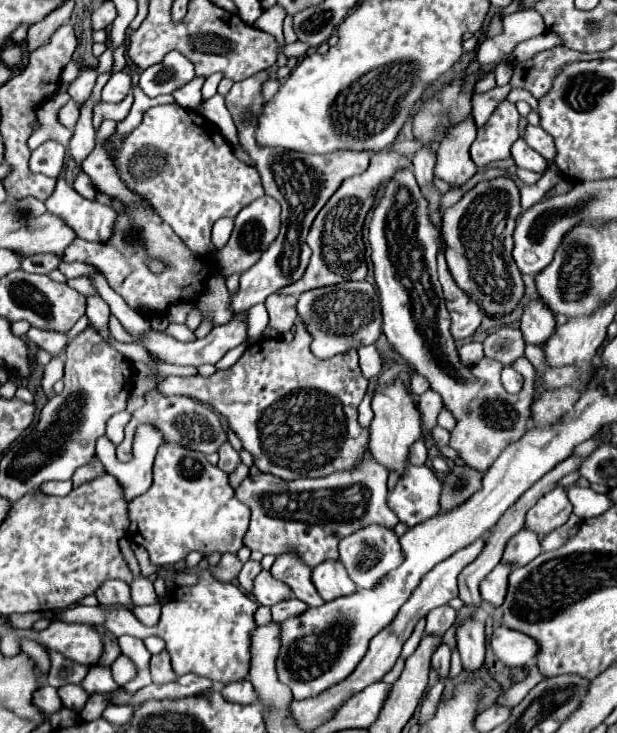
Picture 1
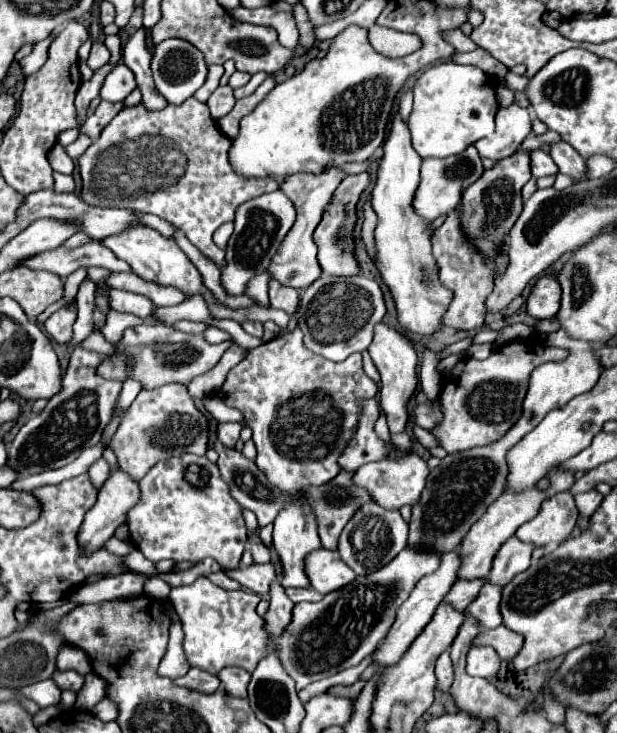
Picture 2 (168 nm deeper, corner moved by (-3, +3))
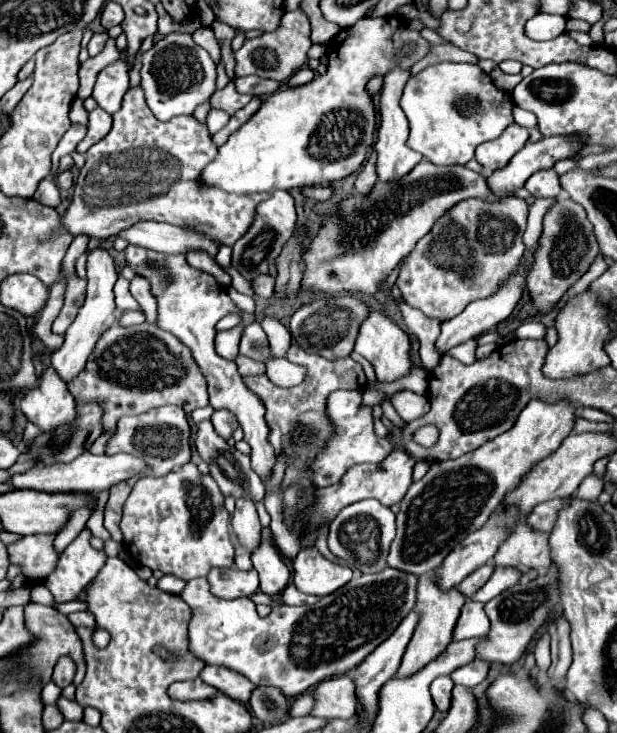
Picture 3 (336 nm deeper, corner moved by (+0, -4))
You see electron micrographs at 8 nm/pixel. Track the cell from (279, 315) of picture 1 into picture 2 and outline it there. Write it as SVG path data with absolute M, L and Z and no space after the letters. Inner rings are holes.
M278 281L268 283L268 295L270 295L270 305L274 309L282 309L288 315L294 315L298 311L298 291L280 285Z

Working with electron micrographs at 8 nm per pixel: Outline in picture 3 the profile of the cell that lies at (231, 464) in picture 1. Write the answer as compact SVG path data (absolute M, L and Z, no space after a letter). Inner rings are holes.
M215 410L211 416L211 422L213 422L215 430L219 432L219 436L223 436L225 440L229 440L233 430L239 426L235 416L231 416L231 412L227 412L227 410Z

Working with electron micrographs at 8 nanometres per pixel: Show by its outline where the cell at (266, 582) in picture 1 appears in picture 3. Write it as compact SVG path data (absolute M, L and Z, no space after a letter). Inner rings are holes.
M211 568L207 580L211 584L211 592L219 598L253 596L259 588L255 570L243 572L237 568Z

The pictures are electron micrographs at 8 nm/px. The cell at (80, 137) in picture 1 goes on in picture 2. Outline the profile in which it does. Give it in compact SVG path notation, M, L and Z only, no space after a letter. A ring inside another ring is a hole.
M80 133L80 135L78 135L78 139L66 147L66 153L68 153L70 157L80 157L80 155L84 153L84 149L86 149L86 147L90 147L90 143L92 143L92 139L90 139L90 137L86 137L84 133Z

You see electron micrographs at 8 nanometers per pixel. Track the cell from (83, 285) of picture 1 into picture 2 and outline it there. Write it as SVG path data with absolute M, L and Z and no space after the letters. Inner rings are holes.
M108 287L106 295L108 295L108 301L110 301L110 307L116 309L116 311L126 311L126 313L134 313L138 317L148 317L156 309L156 305L148 297L138 295L138 293Z

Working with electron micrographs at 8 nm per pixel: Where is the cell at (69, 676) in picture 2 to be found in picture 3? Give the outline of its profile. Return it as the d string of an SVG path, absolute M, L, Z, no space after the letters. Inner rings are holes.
M63 656L57 660L55 664L55 670L53 670L53 682L59 686L59 688L65 688L73 682L73 676L75 676L75 662L69 658L69 656Z

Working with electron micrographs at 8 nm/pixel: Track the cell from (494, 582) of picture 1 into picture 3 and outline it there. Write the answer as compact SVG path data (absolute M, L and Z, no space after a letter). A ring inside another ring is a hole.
M467 600L461 608L461 616L455 624L453 640L465 640L465 638L479 638L489 632L489 618L483 610L483 604Z

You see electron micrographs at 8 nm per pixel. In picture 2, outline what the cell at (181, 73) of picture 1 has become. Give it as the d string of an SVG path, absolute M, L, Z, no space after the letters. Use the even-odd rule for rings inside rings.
M166 39L154 49L154 55L152 55L154 83L156 83L156 89L160 91L160 95L168 99L168 103L180 105L188 97L192 97L194 91L204 85L206 73L208 73L208 67L204 63L202 53L194 45L190 45L188 41Z

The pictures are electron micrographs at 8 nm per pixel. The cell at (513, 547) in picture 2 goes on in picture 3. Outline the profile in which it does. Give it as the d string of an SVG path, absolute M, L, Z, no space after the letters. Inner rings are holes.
M497 566L495 572L493 572L493 576L487 580L487 584L485 584L485 586L477 592L477 596L473 596L471 600L485 604L485 602L489 602L491 598L499 596L503 590L515 586L515 584L519 582L519 578L521 578L521 572L519 572L519 570Z

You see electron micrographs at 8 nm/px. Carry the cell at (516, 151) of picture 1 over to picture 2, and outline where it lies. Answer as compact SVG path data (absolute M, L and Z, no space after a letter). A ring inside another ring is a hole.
M536 149L530 153L530 169L534 177L546 177L546 175L558 173L558 167L554 165L552 157L542 149Z

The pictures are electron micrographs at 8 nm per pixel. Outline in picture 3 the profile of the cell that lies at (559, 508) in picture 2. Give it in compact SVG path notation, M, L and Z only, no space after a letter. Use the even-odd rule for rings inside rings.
M519 524L515 532L499 546L495 554L497 566L511 568L533 568L547 570L551 566L551 550L549 550L549 534L535 532L527 528L527 524Z

